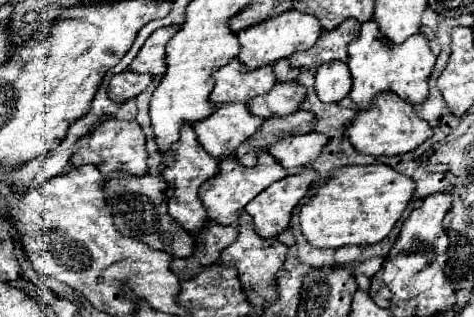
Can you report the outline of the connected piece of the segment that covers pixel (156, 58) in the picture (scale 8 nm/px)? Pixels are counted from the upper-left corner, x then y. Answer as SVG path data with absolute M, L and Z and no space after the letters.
M165 26L155 30L149 40L143 44L141 52L137 54L137 58L133 60L133 64L129 66L129 70L135 72L149 72L149 74L163 74L167 70L167 62L165 62L165 46L167 42L177 34L177 26Z

